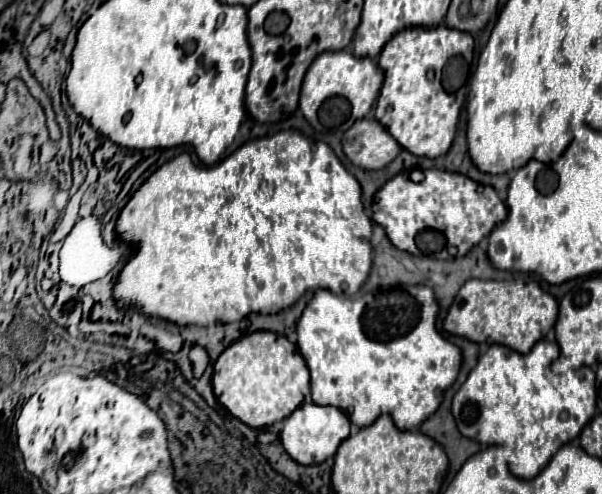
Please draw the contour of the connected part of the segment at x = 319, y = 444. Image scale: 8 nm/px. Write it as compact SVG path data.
M305 401L303 405L299 405L283 423L285 425L281 429L281 443L289 457L301 465L315 465L323 463L327 457L333 457L341 441L347 439L351 431L351 421L341 409L315 405L313 401Z

